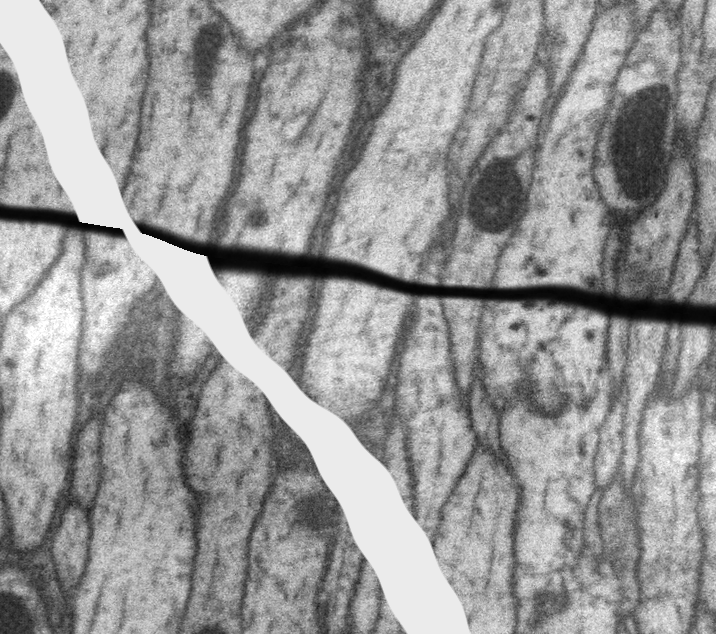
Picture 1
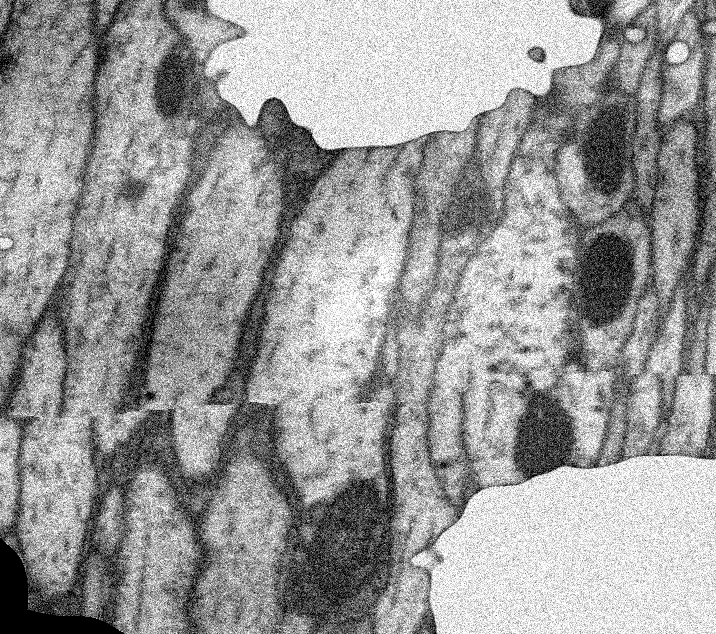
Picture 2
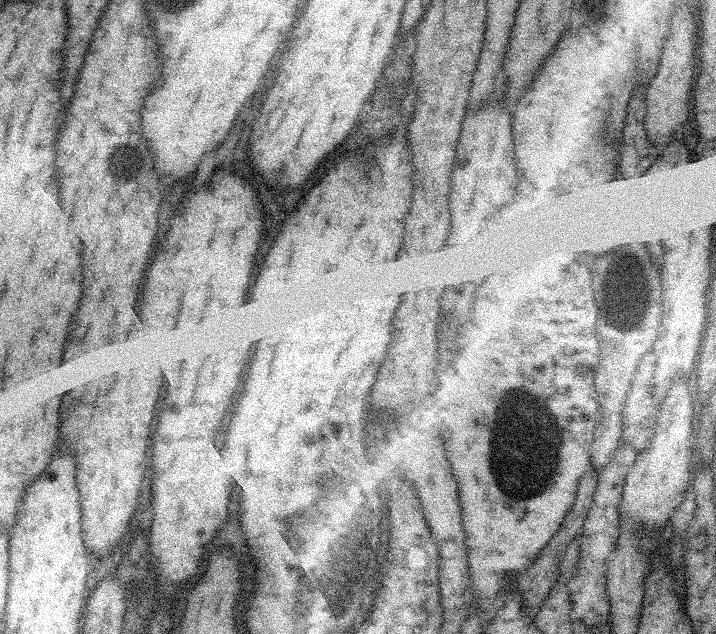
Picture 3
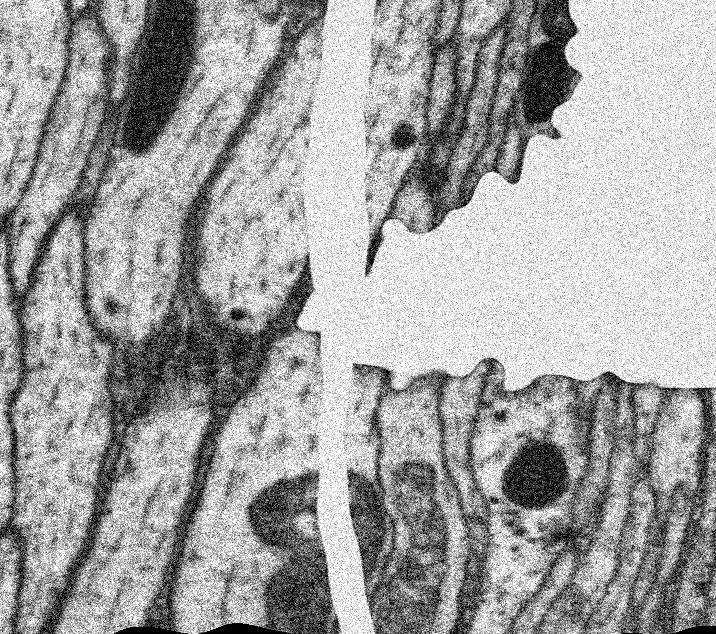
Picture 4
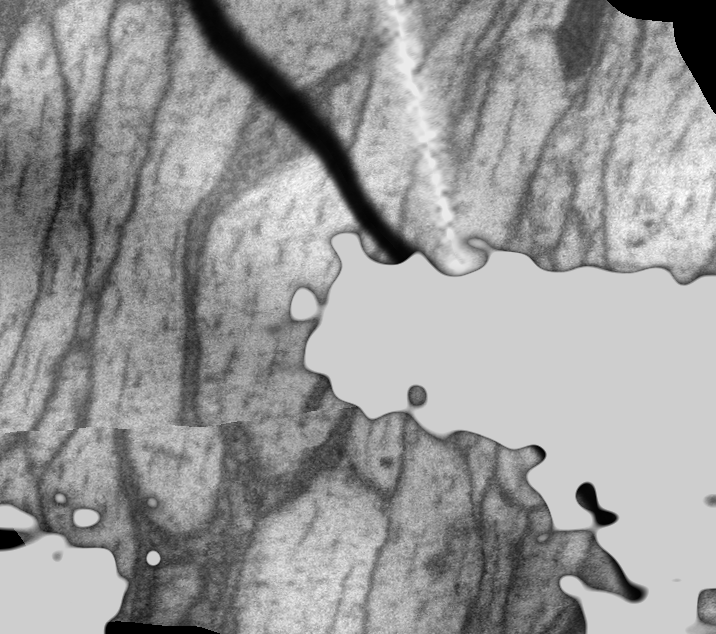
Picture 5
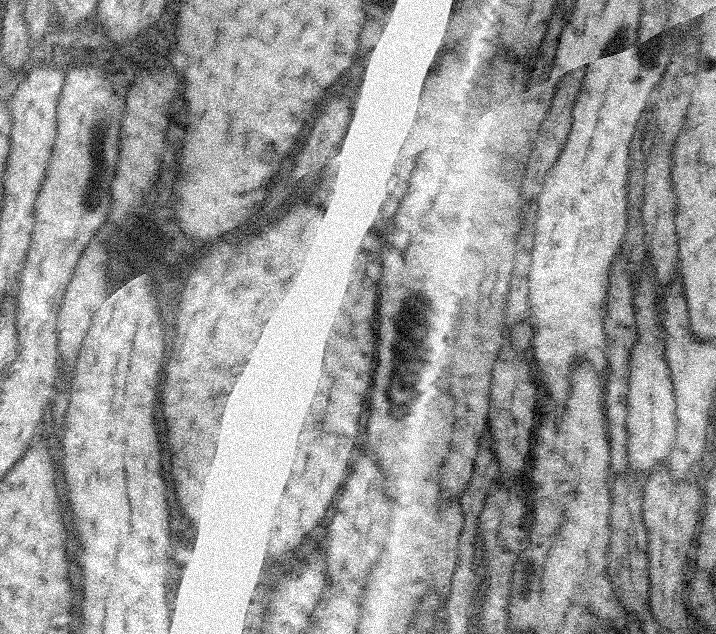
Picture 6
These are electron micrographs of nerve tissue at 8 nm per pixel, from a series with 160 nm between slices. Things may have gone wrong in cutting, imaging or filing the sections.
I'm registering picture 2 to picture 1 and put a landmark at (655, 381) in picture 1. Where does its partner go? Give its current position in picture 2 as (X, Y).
(657, 409)

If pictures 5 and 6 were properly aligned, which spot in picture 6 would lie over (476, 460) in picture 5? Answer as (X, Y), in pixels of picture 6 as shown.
(472, 446)

